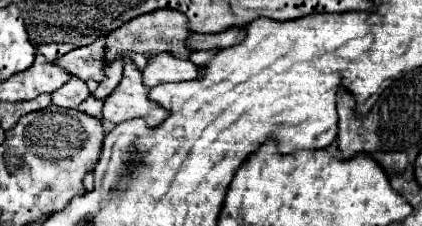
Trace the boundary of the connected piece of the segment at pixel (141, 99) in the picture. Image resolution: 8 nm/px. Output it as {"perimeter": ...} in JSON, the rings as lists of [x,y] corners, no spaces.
{"perimeter":[[[123,57],[123,79],[119,87],[105,99],[103,119],[111,123],[121,123],[127,119],[143,117],[149,127],[163,123],[169,111],[159,103],[149,99],[149,89],[143,85],[143,73],[131,57]]]}

